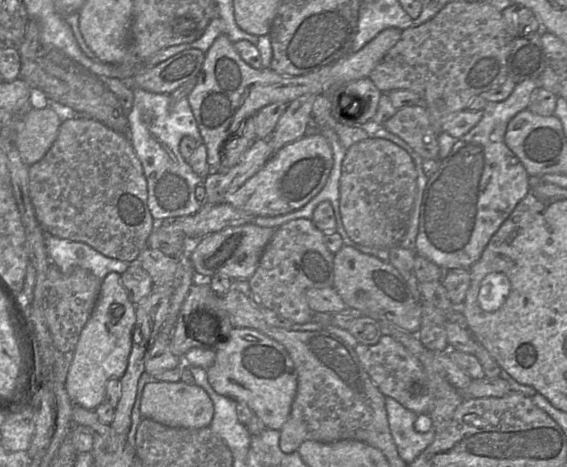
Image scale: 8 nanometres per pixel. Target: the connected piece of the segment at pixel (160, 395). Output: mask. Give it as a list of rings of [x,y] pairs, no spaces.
[[[151,381],[143,389],[140,399],[141,418],[152,419],[168,427],[199,429],[208,427],[214,414],[213,402],[207,392],[196,384],[182,381]]]

